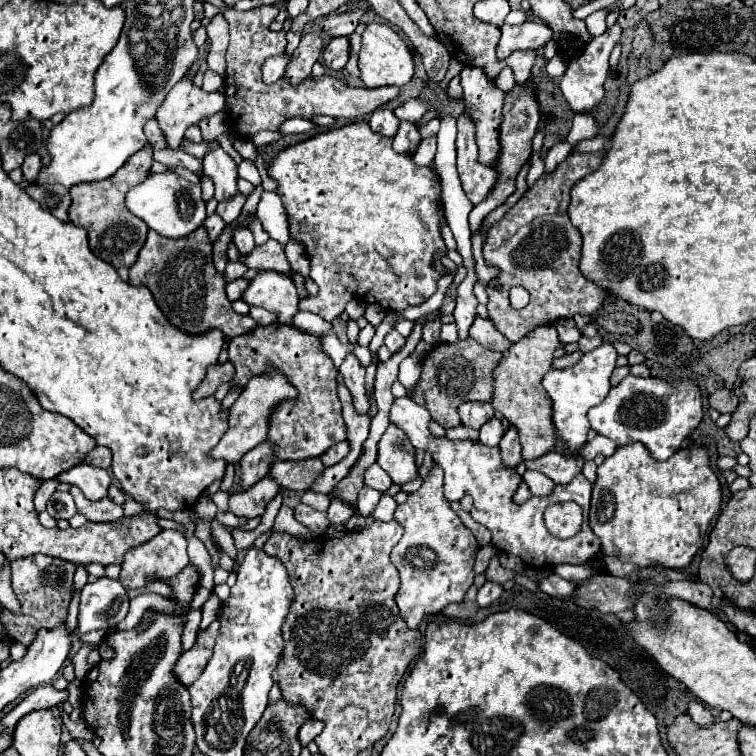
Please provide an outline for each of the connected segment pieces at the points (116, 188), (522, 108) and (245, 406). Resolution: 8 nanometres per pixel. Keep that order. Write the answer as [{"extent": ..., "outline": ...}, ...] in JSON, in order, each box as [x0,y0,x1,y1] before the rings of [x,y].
[{"extent":[68,143,154,269],"outline":[[[148,143],[148,145],[144,145],[144,149],[140,149],[136,155],[132,155],[132,159],[128,159],[128,163],[124,163],[124,167],[120,167],[120,171],[116,171],[116,175],[112,175],[112,179],[106,179],[104,183],[78,183],[76,187],[70,189],[70,197],[72,197],[72,205],[68,211],[70,221],[88,231],[92,253],[96,257],[100,257],[102,261],[114,265],[116,269],[132,267],[136,263],[138,253],[148,235],[148,225],[142,219],[136,219],[128,211],[124,197],[134,185],[142,183],[148,177],[152,163],[154,163],[152,147]]]},{"extent":[470,83,540,231],"outline":[[[530,83],[526,85],[516,85],[512,91],[508,91],[506,103],[504,103],[504,121],[500,125],[500,145],[502,145],[502,153],[500,153],[500,161],[496,163],[496,171],[500,173],[500,181],[496,183],[496,187],[492,189],[492,193],[478,205],[474,205],[472,213],[470,213],[470,229],[476,231],[484,217],[500,207],[512,193],[514,193],[514,183],[516,183],[516,175],[520,171],[520,167],[530,159],[532,153],[532,137],[540,125],[540,111],[538,111],[538,103],[534,101],[534,95],[530,91]]]},{"extent":[212,365,298,463],"outline":[[[268,365],[268,371],[264,375],[254,375],[248,385],[244,387],[242,395],[236,399],[236,403],[230,407],[230,425],[220,443],[212,449],[212,457],[224,459],[226,463],[238,463],[244,453],[254,449],[258,443],[268,439],[268,415],[272,415],[272,407],[278,407],[286,399],[296,399],[298,391],[276,371],[272,365]]]}]

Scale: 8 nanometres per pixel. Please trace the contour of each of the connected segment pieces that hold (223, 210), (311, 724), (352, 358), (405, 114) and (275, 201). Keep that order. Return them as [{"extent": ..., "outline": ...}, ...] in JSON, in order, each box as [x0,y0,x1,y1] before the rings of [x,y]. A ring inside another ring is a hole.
[{"extent":[216,195,246,223],"outline":[[[240,195],[240,199],[236,199],[236,197],[232,197],[232,199],[224,199],[224,203],[218,203],[216,213],[218,213],[226,223],[232,223],[232,221],[236,221],[238,215],[242,213],[244,201],[246,201],[246,199],[242,199],[242,195]]]},{"extent":[300,719,324,745],"outline":[[[308,719],[302,727],[300,727],[300,743],[308,745],[310,741],[316,739],[316,735],[320,735],[320,731],[324,729],[324,723],[320,723],[318,719]]]},{"extent":[338,351,368,413],"outline":[[[350,351],[338,371],[344,375],[344,381],[346,381],[346,387],[350,389],[350,393],[352,393],[352,401],[354,401],[356,411],[366,413],[368,411],[368,397],[366,397],[366,389],[364,389],[366,369],[358,361],[358,357]]]},{"extent":[394,99,432,123],"outline":[[[408,99],[394,113],[396,113],[398,119],[406,119],[406,121],[418,123],[424,117],[424,113],[428,113],[430,109],[432,109],[432,103],[430,101],[424,101],[424,99]]]},{"extent":[256,191,290,245],"outline":[[[272,191],[262,193],[262,199],[260,199],[258,209],[256,209],[256,217],[262,223],[264,231],[272,239],[276,239],[282,245],[288,243],[288,239],[290,239],[288,213],[284,211],[284,205],[282,205],[278,193],[272,193]]]}]

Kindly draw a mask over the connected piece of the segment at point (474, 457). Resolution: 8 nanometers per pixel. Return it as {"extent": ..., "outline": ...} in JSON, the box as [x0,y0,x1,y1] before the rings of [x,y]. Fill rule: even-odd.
{"extent":[390,397,600,569],"outline":[[[410,397],[396,399],[390,411],[390,421],[402,427],[412,441],[416,449],[428,451],[432,459],[444,469],[444,493],[448,501],[460,501],[464,495],[470,495],[474,499],[474,509],[470,511],[472,519],[484,525],[492,533],[492,543],[506,553],[512,553],[524,561],[526,567],[534,569],[544,569],[552,565],[562,565],[562,563],[588,563],[600,553],[600,541],[596,535],[592,535],[588,527],[588,511],[590,511],[590,493],[592,493],[592,483],[580,473],[576,475],[570,483],[566,485],[554,485],[554,491],[546,497],[532,497],[526,503],[514,503],[512,497],[522,483],[520,473],[516,467],[506,467],[502,461],[500,447],[484,447],[480,441],[450,441],[446,437],[434,437],[428,429],[430,415],[428,411],[414,403]],[[558,501],[576,501],[582,511],[584,511],[584,525],[582,531],[566,541],[556,539],[554,535],[548,533],[544,527],[544,511],[552,503]]]}

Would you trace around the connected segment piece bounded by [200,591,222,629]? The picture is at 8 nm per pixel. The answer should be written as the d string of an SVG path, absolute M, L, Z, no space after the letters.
M212 591L210 599L208 599L208 601L204 603L204 607L202 607L202 623L200 623L200 629L206 629L212 621L218 619L220 607L222 607L222 601L220 601L220 597Z

